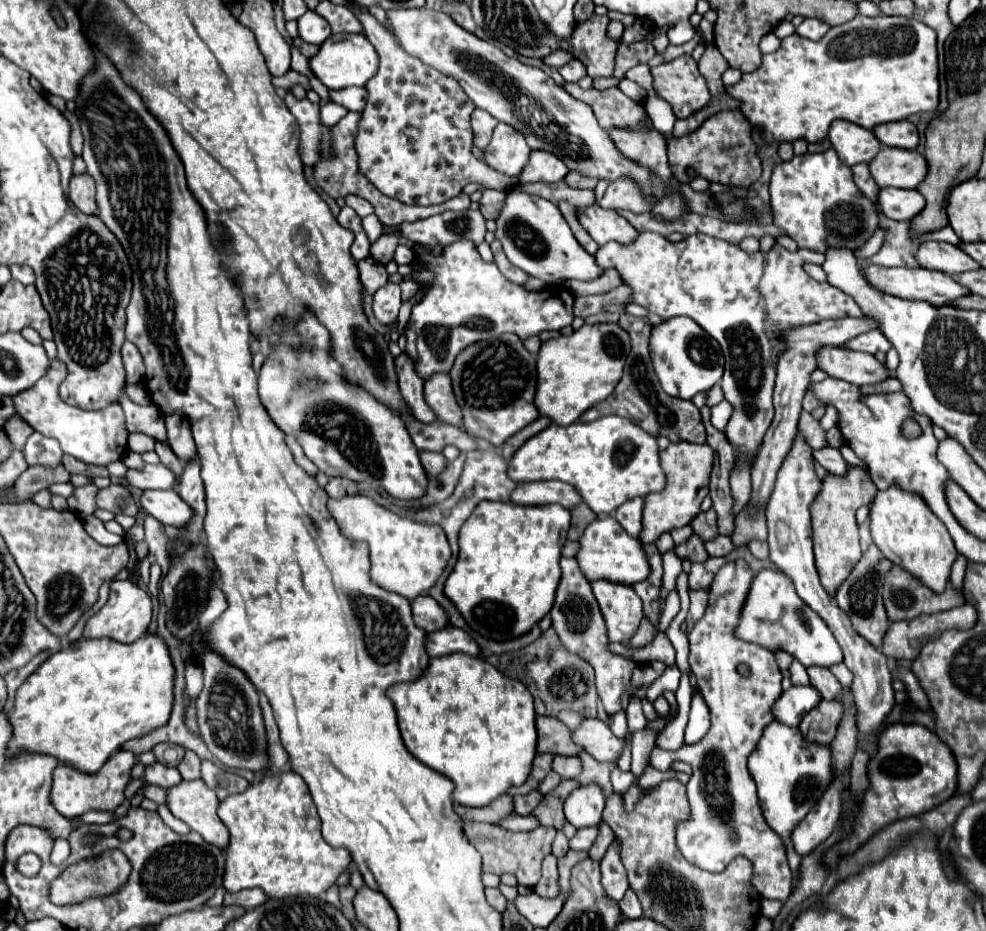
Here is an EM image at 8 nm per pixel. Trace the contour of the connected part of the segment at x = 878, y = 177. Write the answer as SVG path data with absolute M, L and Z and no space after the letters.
M883 146L881 152L869 164L871 176L879 188L917 188L927 176L927 160L917 150L889 148Z

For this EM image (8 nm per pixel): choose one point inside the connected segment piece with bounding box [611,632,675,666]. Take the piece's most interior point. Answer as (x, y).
(661, 648)

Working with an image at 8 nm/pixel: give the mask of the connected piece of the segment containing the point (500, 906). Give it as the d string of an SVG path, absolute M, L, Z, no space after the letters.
M485 888L485 894L487 894L487 902L489 902L495 910L505 912L505 908L507 908L507 900L505 900L505 896L501 894L499 888Z

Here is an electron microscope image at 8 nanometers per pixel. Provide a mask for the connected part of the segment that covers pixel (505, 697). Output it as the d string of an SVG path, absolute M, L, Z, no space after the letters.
M465 654L431 658L427 674L423 674L415 682L391 686L387 690L387 696L395 704L399 730L407 750L425 766L453 780L453 800L457 804L477 808L491 804L497 796L505 794L513 786L525 784L525 780L529 778L529 772L533 770L533 760L537 756L533 696L529 696L525 684L501 674L483 658L473 658Z

